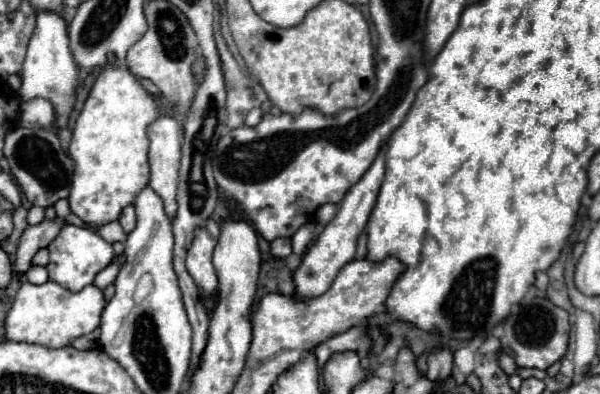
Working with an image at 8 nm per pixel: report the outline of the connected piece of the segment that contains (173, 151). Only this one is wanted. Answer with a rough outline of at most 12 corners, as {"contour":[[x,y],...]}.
{"contour":[[173,116],[147,128],[149,186],[175,216],[183,130]]}

